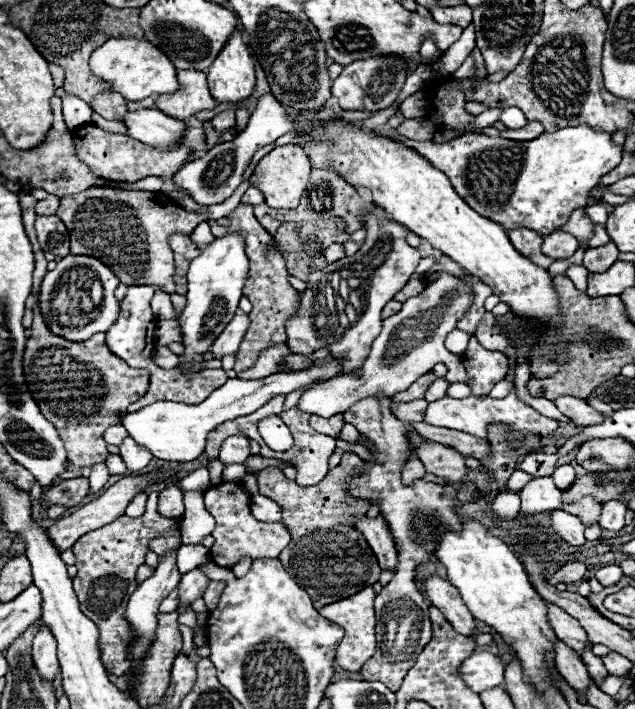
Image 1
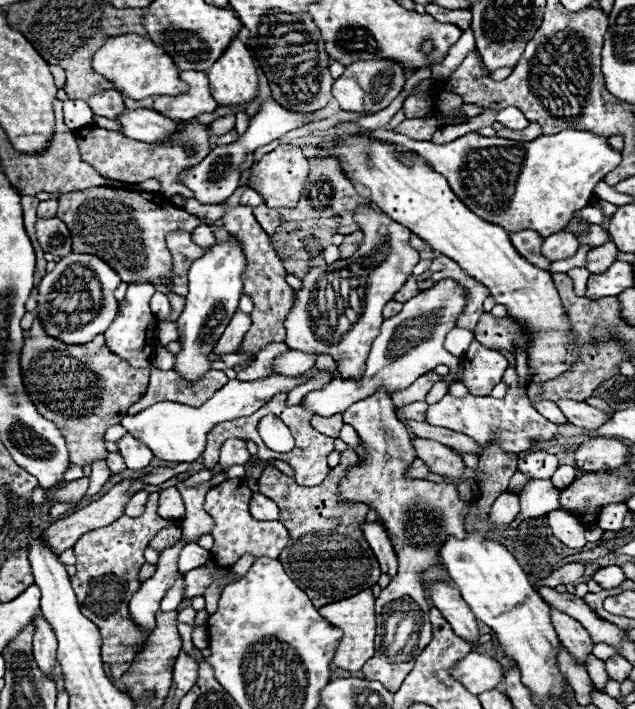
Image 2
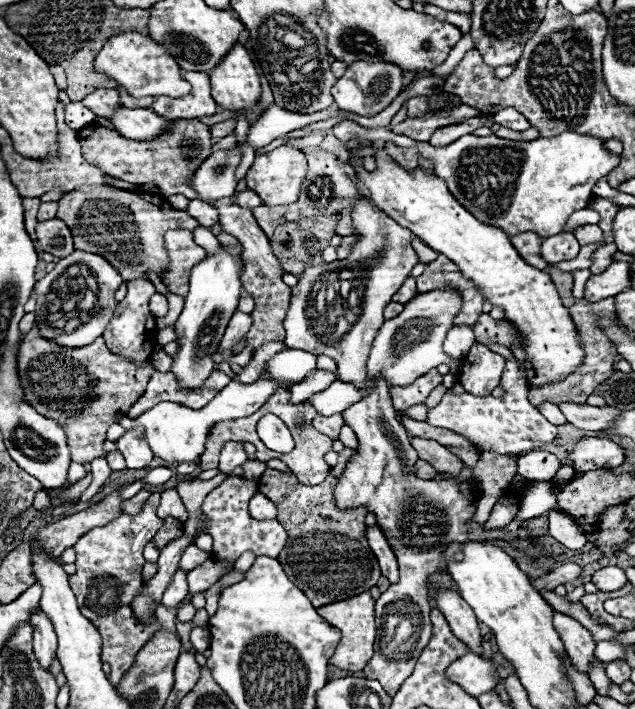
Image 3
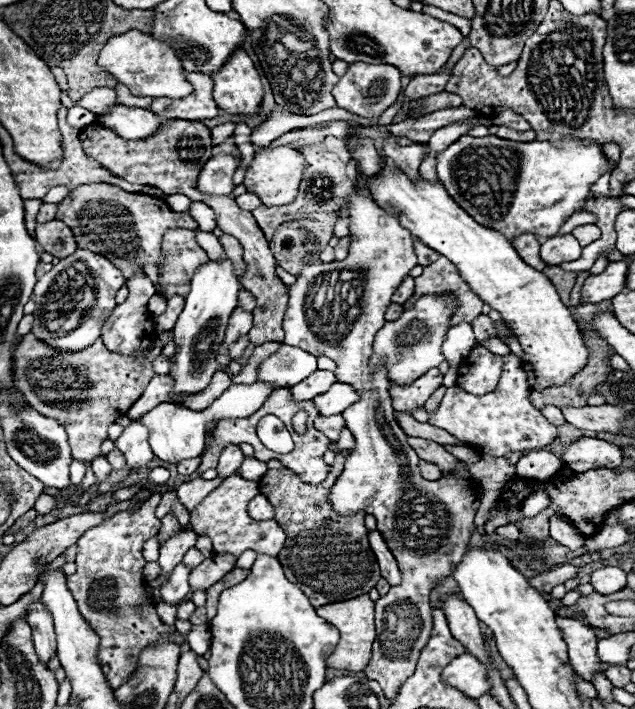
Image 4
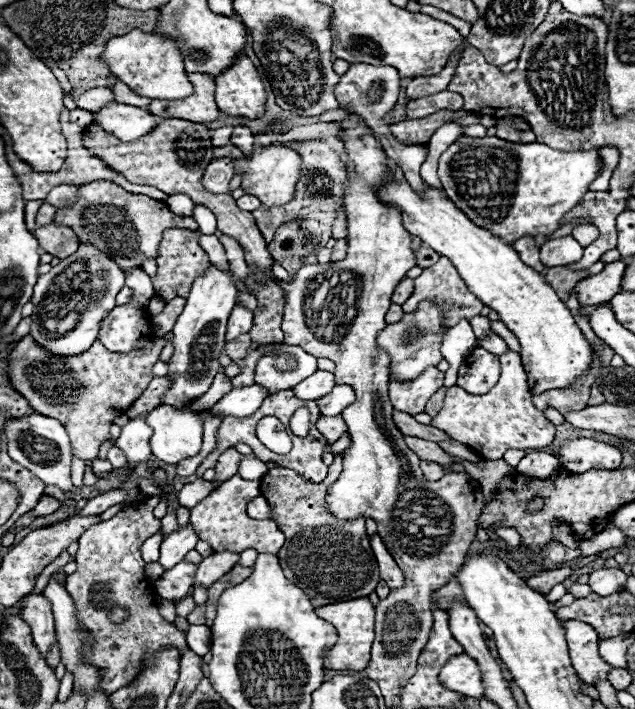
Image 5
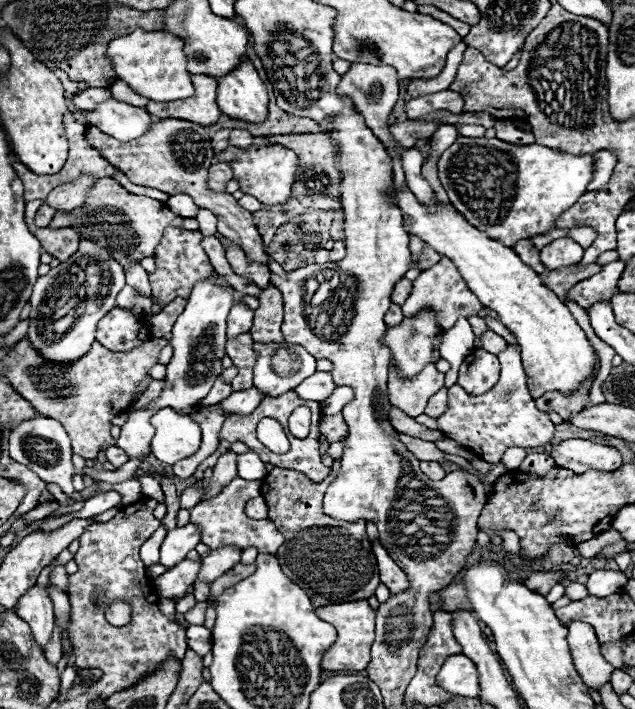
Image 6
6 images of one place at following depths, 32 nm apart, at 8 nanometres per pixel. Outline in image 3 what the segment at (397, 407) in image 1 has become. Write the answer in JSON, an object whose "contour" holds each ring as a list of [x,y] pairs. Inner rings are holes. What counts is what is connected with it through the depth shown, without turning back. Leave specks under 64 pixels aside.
{"contour":[[[416,404],[416,406],[410,406],[408,410],[402,410],[400,414],[408,416],[408,418],[414,418],[414,420],[418,420],[418,422],[424,422],[424,420],[426,420],[426,412],[428,412],[426,404]]]}

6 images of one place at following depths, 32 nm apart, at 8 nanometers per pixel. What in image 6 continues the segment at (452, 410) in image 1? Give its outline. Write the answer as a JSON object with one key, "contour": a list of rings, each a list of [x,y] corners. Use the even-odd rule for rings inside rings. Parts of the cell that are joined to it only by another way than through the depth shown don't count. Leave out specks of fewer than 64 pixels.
{"contour":[[[508,346],[504,352],[498,354],[498,358],[502,362],[502,374],[492,390],[480,396],[470,396],[464,392],[464,388],[452,386],[448,388],[446,412],[436,418],[438,430],[492,464],[502,460],[506,448],[538,448],[550,444],[554,436],[554,424],[550,422],[548,414],[538,410],[534,406],[534,400],[530,398],[526,374],[520,364],[520,350]]]}

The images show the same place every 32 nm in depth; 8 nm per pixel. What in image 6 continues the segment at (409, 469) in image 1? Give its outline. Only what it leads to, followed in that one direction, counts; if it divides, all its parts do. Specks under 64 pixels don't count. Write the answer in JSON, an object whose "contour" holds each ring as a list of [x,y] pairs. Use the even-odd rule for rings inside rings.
{"contour":[[[420,462],[420,468],[422,468],[422,472],[428,476],[428,478],[432,478],[432,480],[440,480],[440,478],[444,478],[444,468],[438,464],[438,462]]]}

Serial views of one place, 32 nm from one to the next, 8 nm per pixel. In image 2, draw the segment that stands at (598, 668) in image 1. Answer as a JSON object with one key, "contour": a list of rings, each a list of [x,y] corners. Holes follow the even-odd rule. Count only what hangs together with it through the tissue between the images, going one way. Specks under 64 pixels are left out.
{"contour":[[[590,654],[590,656],[586,656],[586,670],[588,670],[594,686],[604,690],[604,684],[608,682],[608,674],[606,674],[604,662],[600,658],[596,658],[594,654]]]}

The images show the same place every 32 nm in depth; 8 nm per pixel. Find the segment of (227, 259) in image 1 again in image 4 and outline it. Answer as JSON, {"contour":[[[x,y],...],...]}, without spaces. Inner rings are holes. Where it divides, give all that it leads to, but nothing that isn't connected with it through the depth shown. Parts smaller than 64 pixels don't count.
{"contour":[[[230,258],[208,260],[194,272],[190,294],[186,296],[186,306],[174,326],[176,354],[170,358],[172,360],[170,374],[176,378],[176,386],[174,386],[176,394],[182,392],[196,394],[204,390],[212,374],[220,370],[220,364],[214,360],[214,356],[222,348],[228,318],[232,316],[232,310],[238,306],[238,292],[240,292],[240,282]]]}

